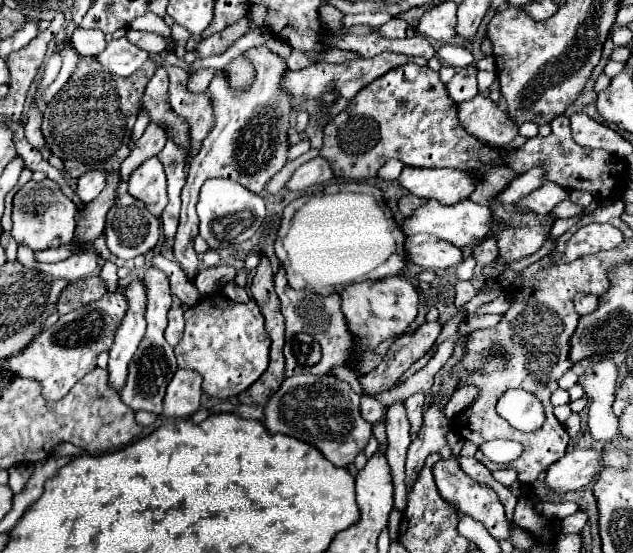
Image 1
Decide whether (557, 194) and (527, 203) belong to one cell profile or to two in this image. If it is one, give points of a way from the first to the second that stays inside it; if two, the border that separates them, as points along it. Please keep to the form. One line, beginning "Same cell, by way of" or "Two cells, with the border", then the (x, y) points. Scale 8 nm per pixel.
Same cell, by way of (541, 198)

